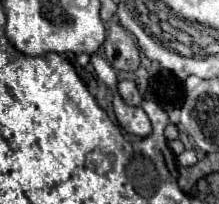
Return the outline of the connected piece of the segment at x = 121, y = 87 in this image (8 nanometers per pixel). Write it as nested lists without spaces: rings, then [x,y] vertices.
[[[120,81],[118,83],[118,95],[124,99],[126,105],[130,107],[140,107],[140,101],[142,101],[142,95],[136,87],[134,81]]]

